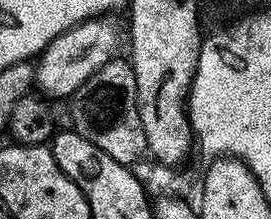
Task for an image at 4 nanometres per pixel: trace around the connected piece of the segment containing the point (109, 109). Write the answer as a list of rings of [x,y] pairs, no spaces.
[[[114,59],[103,63],[103,67],[99,67],[91,75],[91,79],[87,79],[87,83],[83,83],[83,87],[77,90],[75,94],[76,101],[77,107],[73,111],[74,122],[72,121],[72,124],[88,141],[95,143],[95,147],[107,151],[107,155],[111,155],[111,159],[128,166],[132,166],[133,161],[139,160],[141,156],[146,156],[147,146],[145,144],[145,132],[143,131],[143,119],[139,115],[135,71],[128,60]]]

